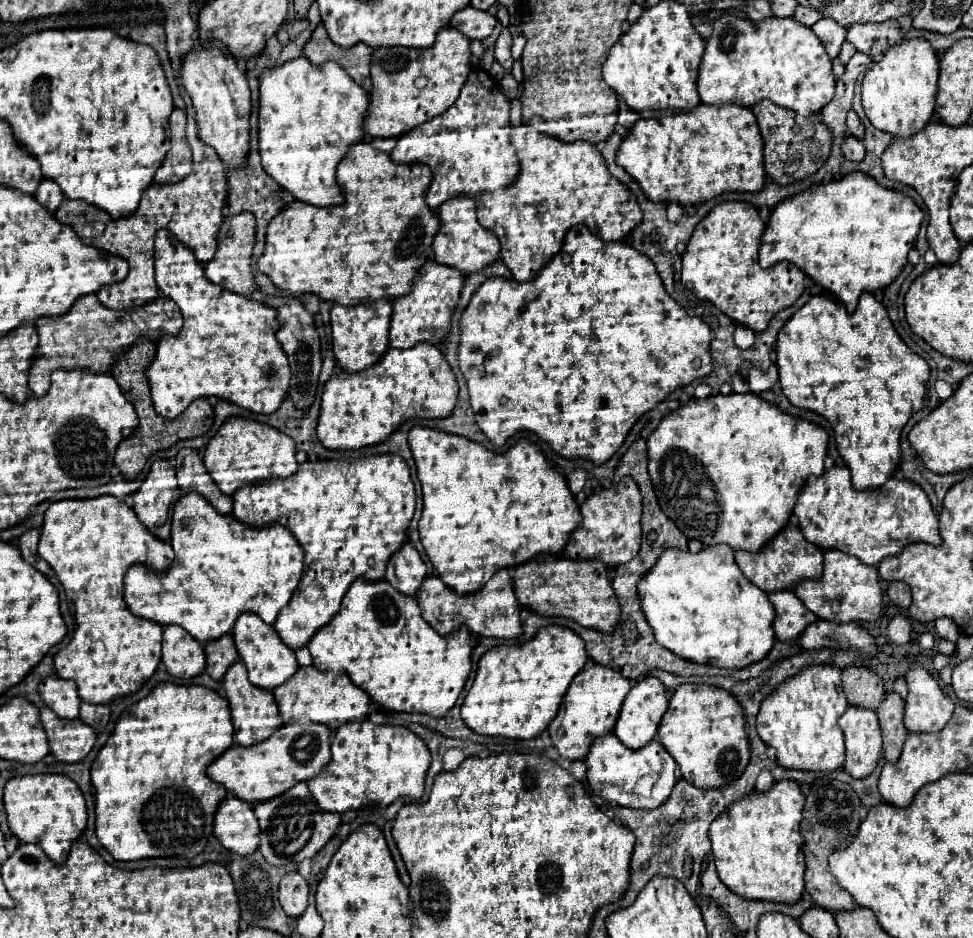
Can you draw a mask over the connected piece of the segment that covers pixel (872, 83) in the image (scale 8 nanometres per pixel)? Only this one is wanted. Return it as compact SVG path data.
M915 37L909 41L899 41L883 53L881 61L871 61L871 67L863 77L861 89L865 115L881 131L887 131L897 137L915 135L919 129L925 127L925 123L933 115L937 77L937 53L933 51L927 39Z

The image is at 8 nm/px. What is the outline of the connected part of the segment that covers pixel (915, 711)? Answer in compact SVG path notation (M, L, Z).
M911 665L905 681L909 689L905 699L905 727L909 731L941 731L951 719L953 699L923 665Z

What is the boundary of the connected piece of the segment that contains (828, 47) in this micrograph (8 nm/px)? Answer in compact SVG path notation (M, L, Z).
M819 19L813 27L813 33L819 37L819 41L823 43L827 55L831 59L835 59L839 55L839 49L841 49L841 43L845 41L845 33L847 29L837 25L833 19Z

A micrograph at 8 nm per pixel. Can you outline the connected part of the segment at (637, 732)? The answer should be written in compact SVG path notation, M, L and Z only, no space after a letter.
M645 677L627 693L613 733L627 747L639 749L655 737L657 725L665 711L665 685L657 677Z

